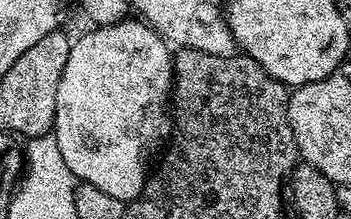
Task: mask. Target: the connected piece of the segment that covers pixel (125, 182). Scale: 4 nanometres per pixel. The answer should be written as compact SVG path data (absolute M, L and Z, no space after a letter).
M125 19L113 25L101 25L93 28L93 33L88 33L85 37L76 37L70 47L70 59L66 59L66 71L62 71L62 79L58 83L58 99L56 100L56 123L54 126L54 136L58 151L62 151L62 159L66 159L66 167L76 177L77 182L85 185L98 187L98 191L106 191L106 195L114 195L114 199L125 203L134 201L136 196L144 190L144 182L150 176L150 164L148 160L152 157L152 151L159 147L160 140L164 136L169 136L170 121L168 125L168 111L170 115L170 96L172 93L172 58L173 50L169 42L165 41L156 30L151 29L143 20Z

